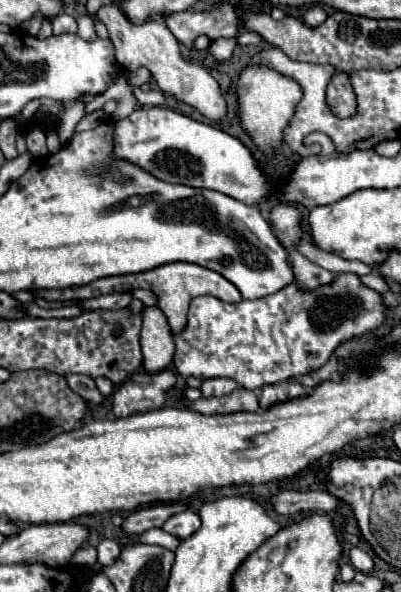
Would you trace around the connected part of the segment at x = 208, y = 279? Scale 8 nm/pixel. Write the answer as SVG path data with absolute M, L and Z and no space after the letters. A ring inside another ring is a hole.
M167 263L167 265L159 265L155 269L149 269L145 273L133 273L133 275L117 275L117 277L103 277L97 279L89 285L81 285L81 287L69 287L69 289L57 289L57 291L37 291L37 297L49 299L49 301L67 301L67 299L93 299L99 295L107 295L107 293L125 293L125 291L133 291L133 289L149 289L159 297L159 305L161 311L165 313L169 327L173 333L179 333L185 327L185 317L187 317L187 309L189 309L189 301L193 297L199 295L213 295L221 301L227 303L239 303L243 297L237 291L237 287L227 281L221 273L211 271L207 267L195 265L195 263Z

